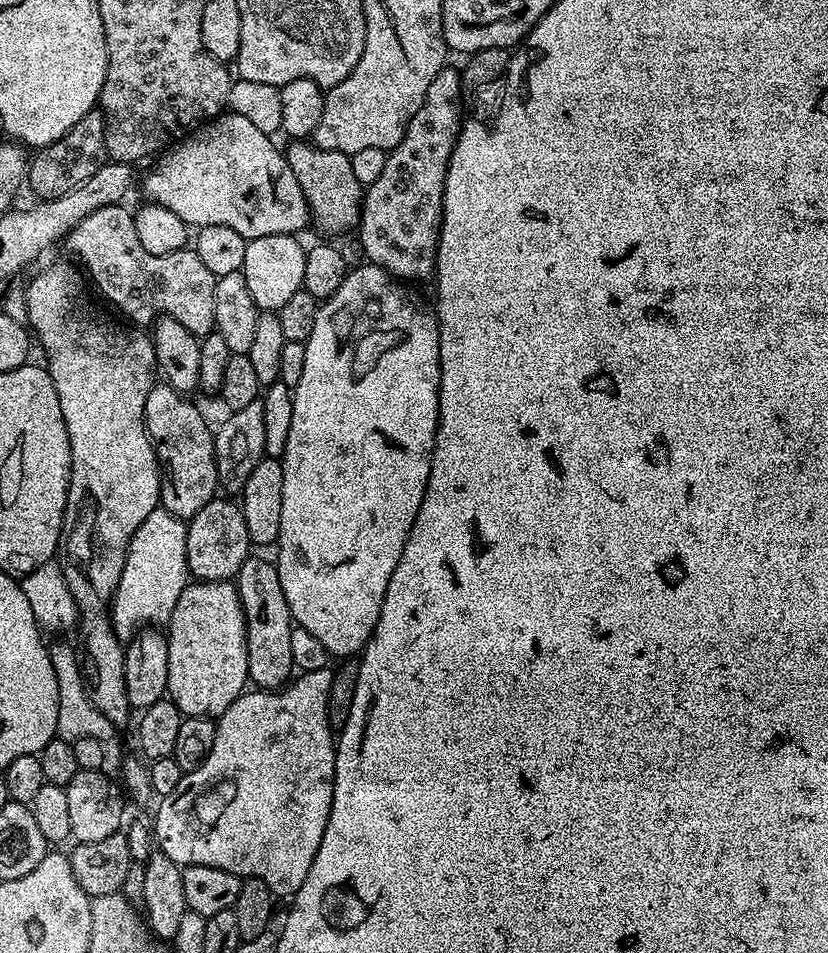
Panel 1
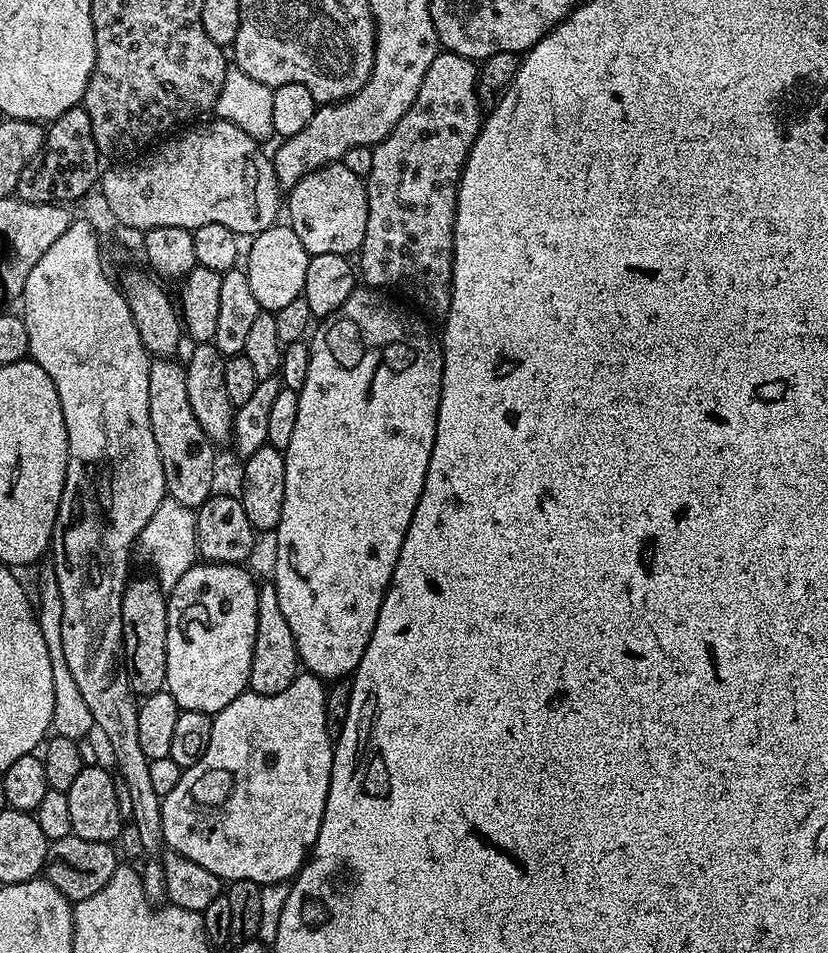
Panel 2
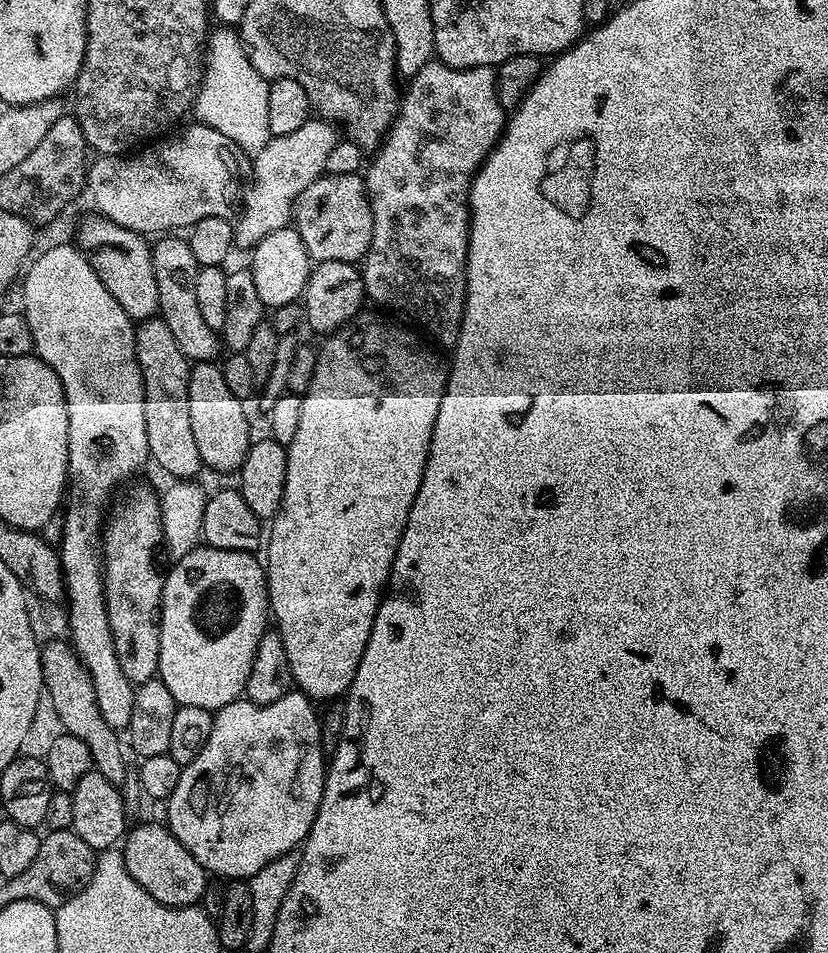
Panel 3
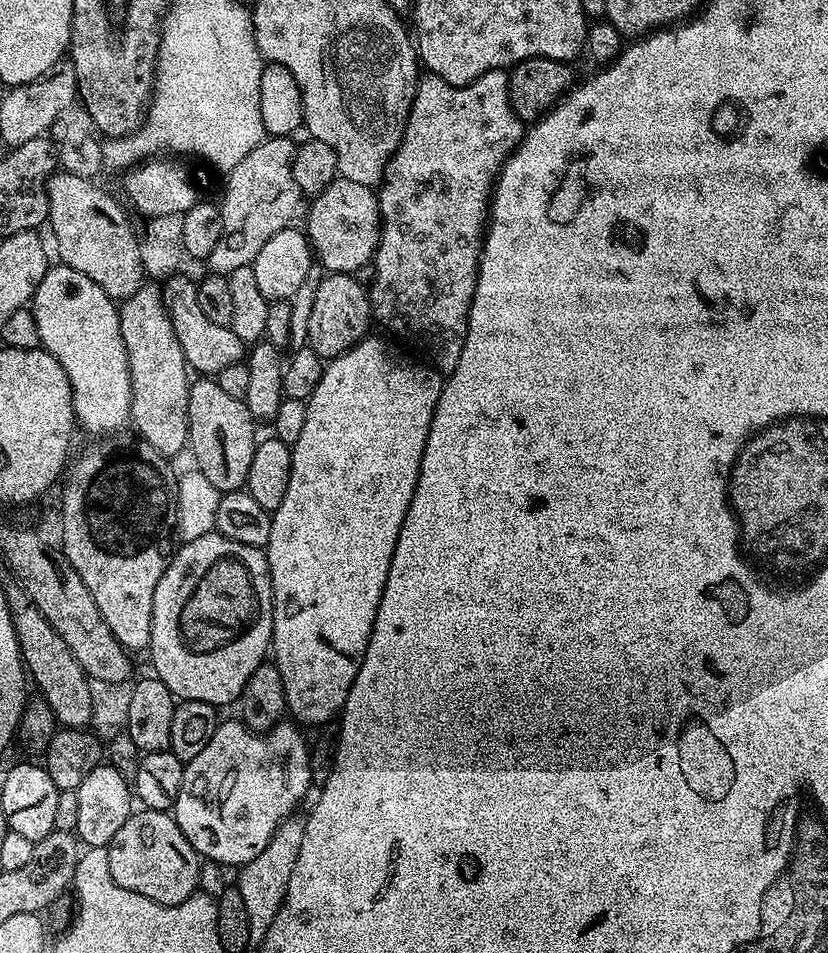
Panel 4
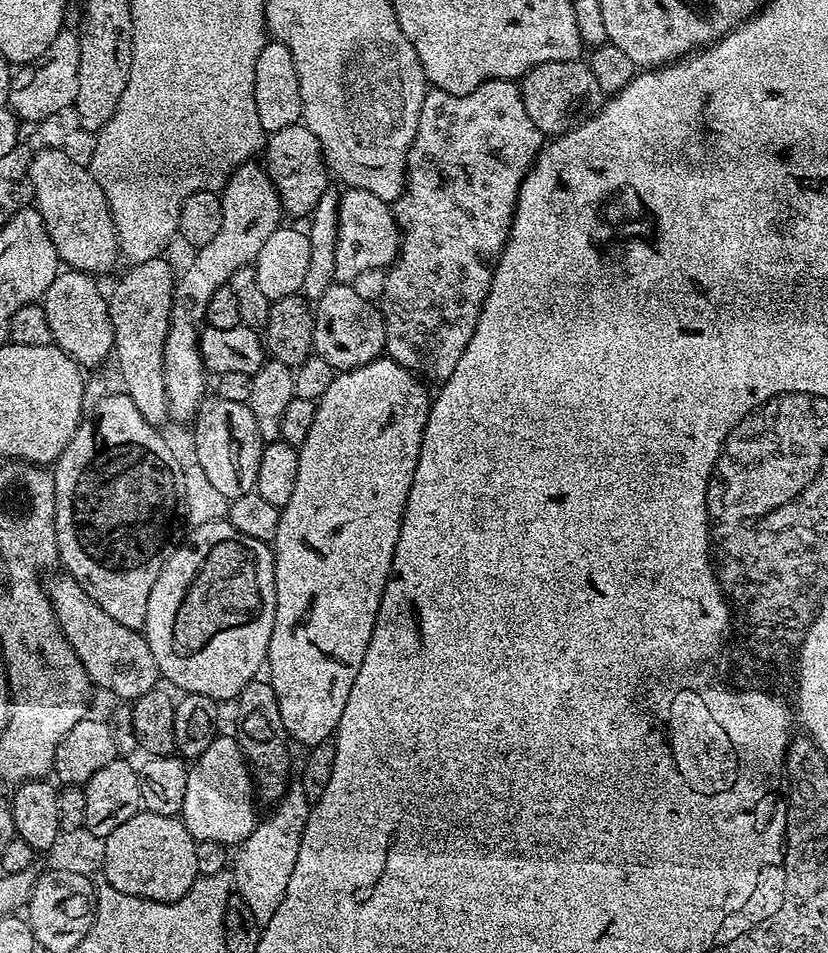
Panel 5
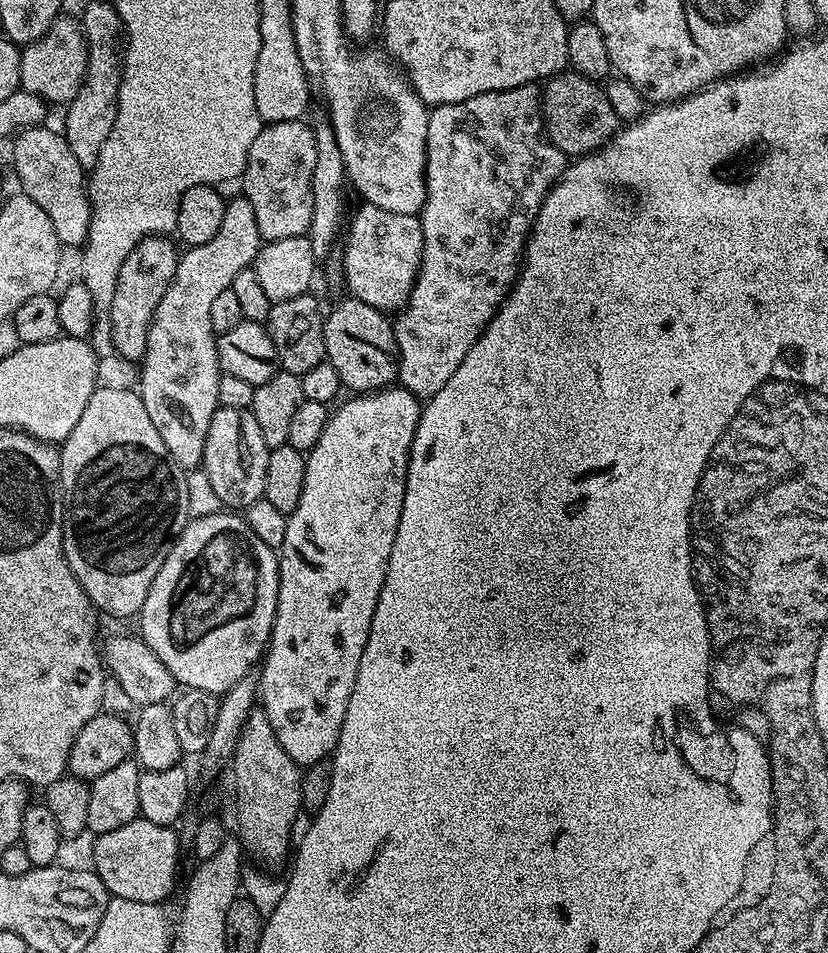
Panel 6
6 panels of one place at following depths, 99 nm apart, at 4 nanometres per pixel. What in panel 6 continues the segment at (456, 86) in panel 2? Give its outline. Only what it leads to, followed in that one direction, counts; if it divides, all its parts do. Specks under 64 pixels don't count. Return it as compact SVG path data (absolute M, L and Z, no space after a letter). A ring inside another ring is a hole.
M523 84L510 90L478 94L474 98L466 98L466 102L457 104L438 104L429 111L428 129L426 130L426 166L424 167L426 198L424 207L418 213L424 239L422 262L410 298L404 304L403 309L397 311L394 316L398 384L410 394L414 394L417 400L428 401L431 396L438 394L438 390L442 390L442 386L446 386L446 382L450 382L450 378L454 378L454 370L458 370L458 366L462 366L466 354L470 354L470 350L478 342L478 338L488 329L488 323L496 317L496 311L500 309L500 305L512 291L512 285L516 283L517 276L520 275L520 265L528 243L528 234L532 230L532 224L540 212L540 207L544 204L544 195L556 185L565 167L564 153L553 146L544 127L542 92L536 84Z

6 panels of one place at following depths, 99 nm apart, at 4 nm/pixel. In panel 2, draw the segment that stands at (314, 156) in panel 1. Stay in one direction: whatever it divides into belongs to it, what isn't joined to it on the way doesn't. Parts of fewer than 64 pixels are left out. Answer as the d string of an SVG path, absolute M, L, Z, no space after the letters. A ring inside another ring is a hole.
M333 162L306 174L286 196L286 223L298 234L309 257L318 254L351 257L359 253L366 238L367 217L368 185L361 176L346 170L343 162Z

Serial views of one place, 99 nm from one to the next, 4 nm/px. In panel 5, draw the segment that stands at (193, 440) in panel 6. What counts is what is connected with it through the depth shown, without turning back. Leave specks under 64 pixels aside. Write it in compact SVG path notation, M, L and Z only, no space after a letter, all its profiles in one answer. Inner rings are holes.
M256 162L241 164L225 182L219 198L222 202L222 230L218 230L218 234L214 234L214 238L210 238L206 246L198 249L196 257L189 262L188 269L181 276L179 273L172 293L172 313L168 319L168 333L164 339L164 389L168 399L166 405L168 415L173 421L175 419L191 421L200 409L200 401L206 395L204 389L206 369L200 357L200 334L206 314L206 302L210 302L214 290L225 287L231 281L233 274L239 268L247 268L255 261L258 250L262 250L262 242L266 242L266 238L270 238L270 234L274 234L274 230L282 224L280 196L271 184L267 171L261 165L259 168Z

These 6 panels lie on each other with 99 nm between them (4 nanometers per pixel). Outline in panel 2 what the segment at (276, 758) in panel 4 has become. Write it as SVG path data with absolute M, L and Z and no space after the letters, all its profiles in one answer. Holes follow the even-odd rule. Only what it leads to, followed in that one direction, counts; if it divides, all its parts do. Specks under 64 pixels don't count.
M297 674L294 682L282 690L282 694L263 696L257 692L246 690L230 706L212 716L210 730L210 746L206 746L206 754L194 762L194 766L183 769L178 778L178 786L170 790L170 794L162 797L162 834L165 845L179 856L190 858L190 862L198 862L210 870L222 882L234 880L249 880L261 886L291 881L304 867L304 862L311 852L314 842L318 838L318 830L322 826L322 815L325 814L326 798L329 796L330 774L333 770L334 740L326 726L325 698L327 687L319 676L311 674Z

